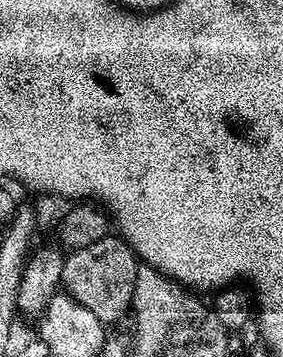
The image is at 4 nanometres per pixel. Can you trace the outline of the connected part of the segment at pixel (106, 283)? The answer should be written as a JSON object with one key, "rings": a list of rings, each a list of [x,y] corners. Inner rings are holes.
{"rings":[[[107,235],[81,249],[71,250],[64,258],[62,289],[73,297],[86,311],[94,311],[105,323],[120,321],[129,316],[134,295],[134,279],[138,258],[128,242],[119,235]]]}

